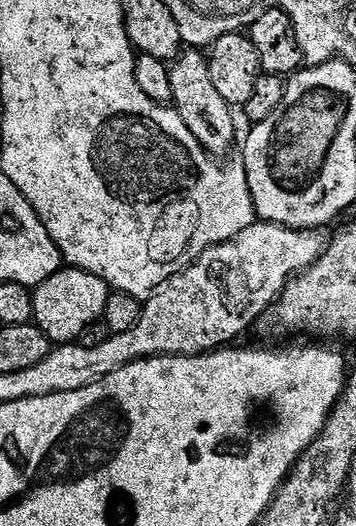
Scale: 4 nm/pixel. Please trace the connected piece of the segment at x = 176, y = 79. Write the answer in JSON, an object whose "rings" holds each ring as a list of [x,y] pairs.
{"rings":[[[185,50],[176,60],[172,61],[169,73],[171,74],[172,103],[175,105],[179,118],[191,134],[203,146],[218,158],[225,155],[233,148],[233,139],[237,136],[237,124],[233,121],[234,109],[216,92],[211,83],[211,70],[206,53],[201,50]]]}

